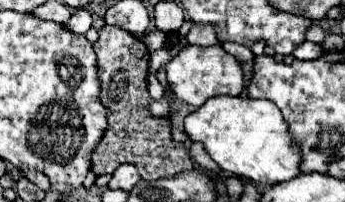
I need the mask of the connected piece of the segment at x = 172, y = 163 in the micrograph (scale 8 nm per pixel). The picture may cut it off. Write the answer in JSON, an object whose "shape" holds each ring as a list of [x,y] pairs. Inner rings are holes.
{"shape":[[[104,25],[100,29],[98,41],[94,43],[94,51],[98,57],[98,73],[102,81],[100,99],[108,109],[108,127],[102,145],[94,151],[92,171],[96,175],[114,173],[122,163],[134,163],[142,179],[154,181],[194,169],[194,161],[190,159],[184,143],[172,139],[170,119],[158,119],[148,111],[150,95],[146,89],[146,75],[150,55],[146,45],[124,29]]]}

